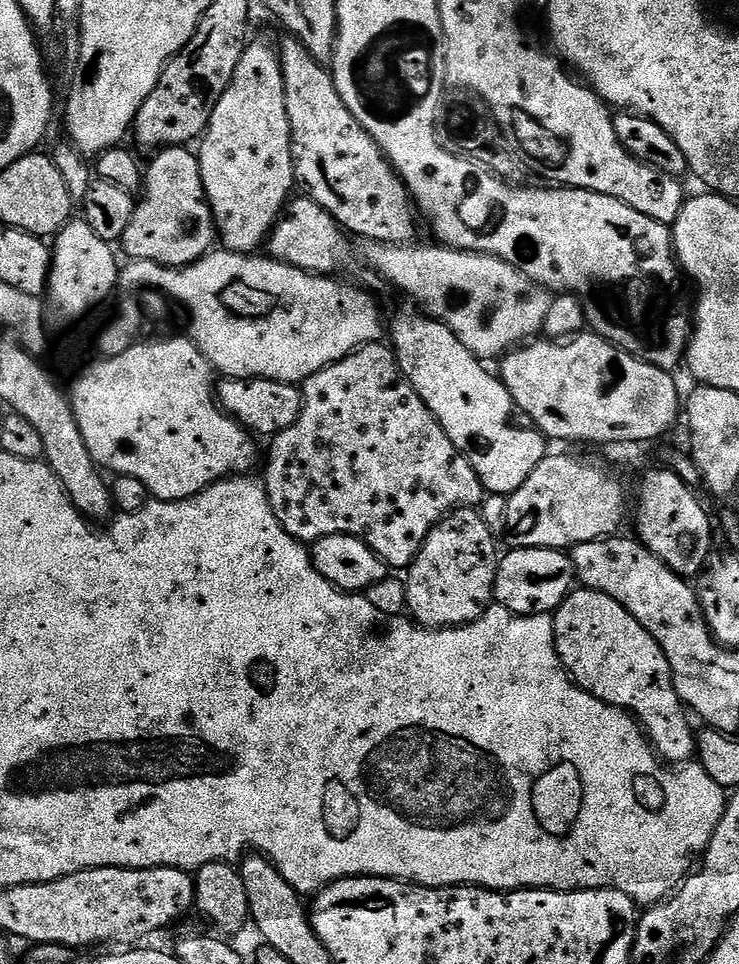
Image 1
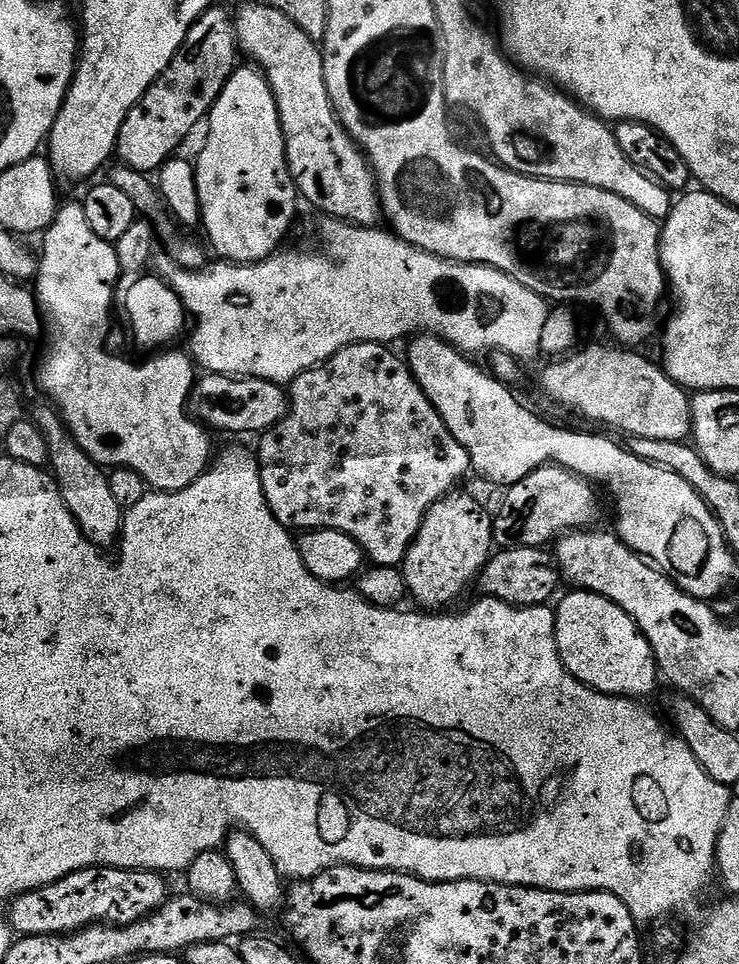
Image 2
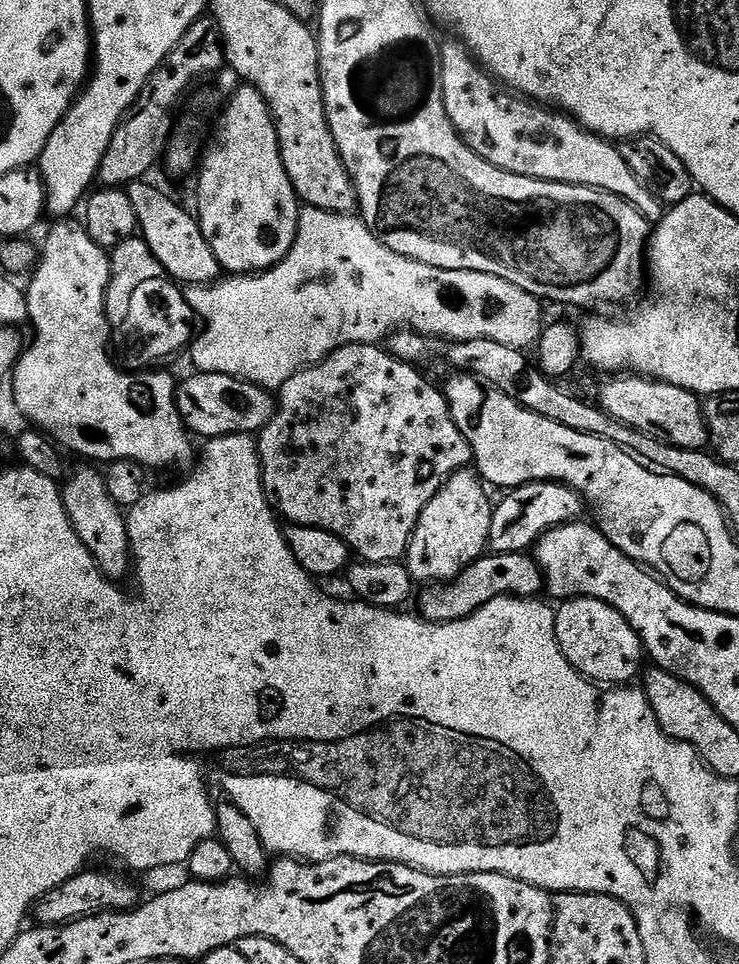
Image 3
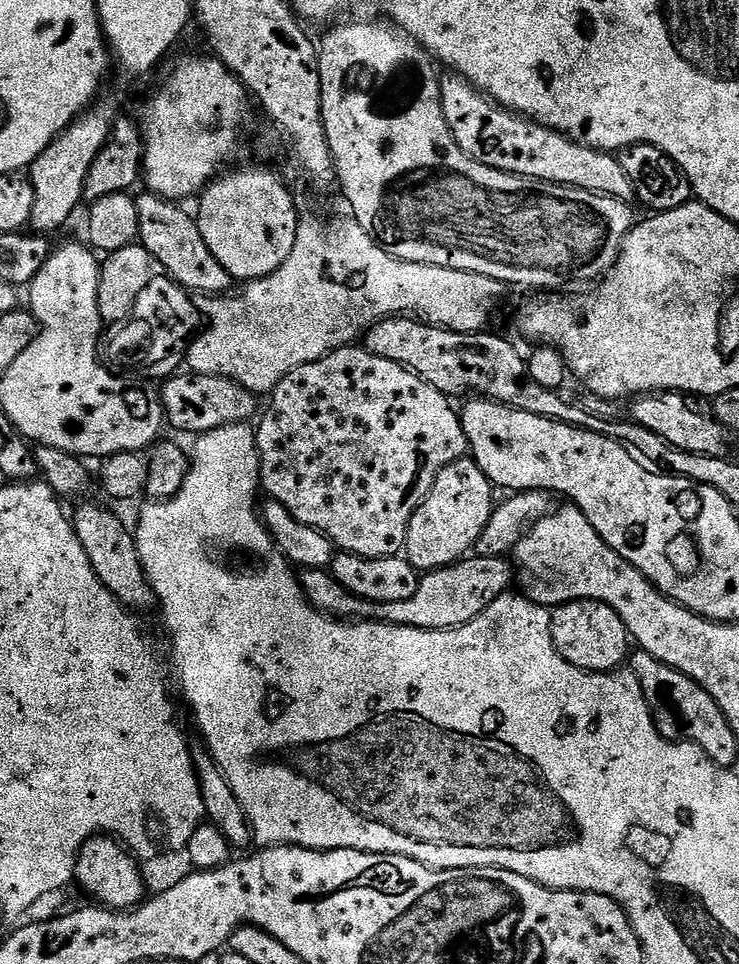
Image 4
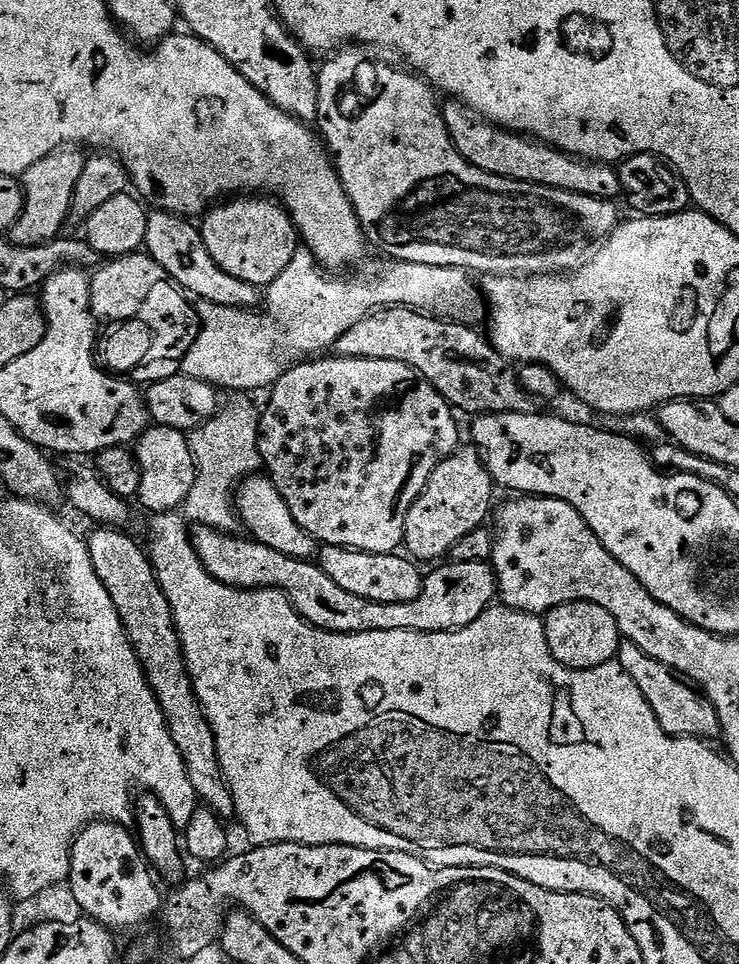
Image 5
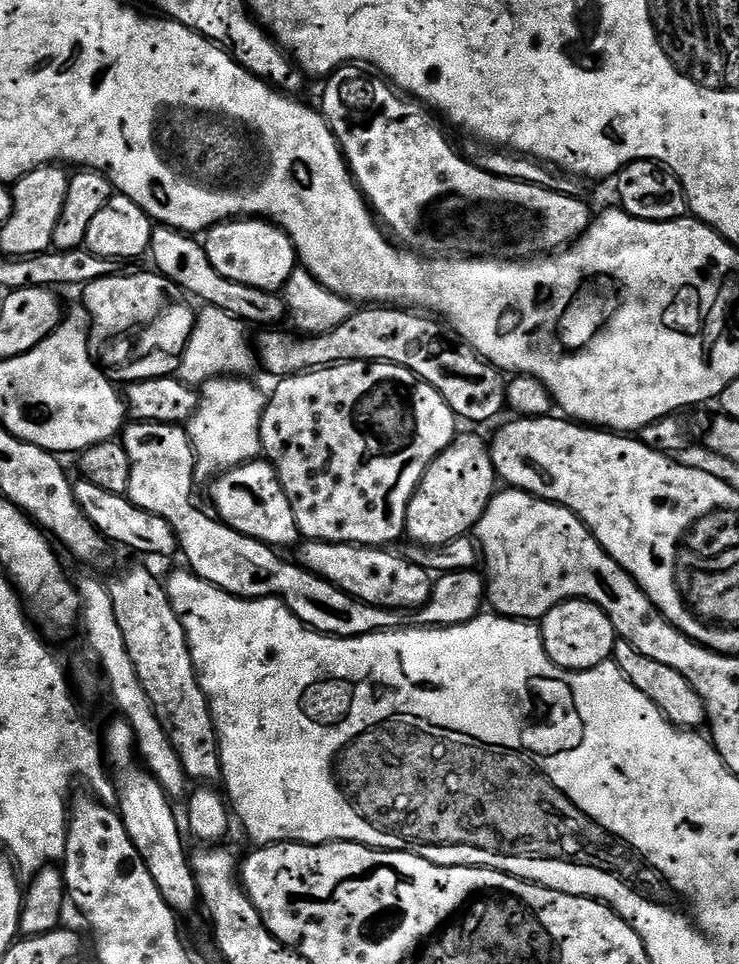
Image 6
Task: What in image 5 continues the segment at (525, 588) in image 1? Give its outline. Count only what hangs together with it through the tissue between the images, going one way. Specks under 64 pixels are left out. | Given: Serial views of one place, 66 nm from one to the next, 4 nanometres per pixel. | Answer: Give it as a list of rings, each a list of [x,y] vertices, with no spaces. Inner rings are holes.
[[[196,526],[191,529],[190,535],[192,537],[192,549],[198,554],[198,558],[202,562],[202,566],[209,572],[212,577],[218,582],[222,582],[231,588],[247,588],[249,590],[254,588],[279,588],[285,596],[288,597],[289,602],[296,607],[296,612],[308,624],[313,624],[315,628],[321,628],[323,632],[341,632],[342,634],[350,634],[351,632],[373,632],[374,630],[406,630],[407,632],[456,632],[459,628],[470,626],[470,622],[475,620],[483,614],[488,608],[493,607],[494,601],[497,599],[498,593],[496,591],[496,571],[493,570],[491,563],[488,562],[458,562],[452,560],[451,562],[441,563],[432,573],[427,573],[424,576],[424,585],[418,594],[418,598],[414,598],[414,602],[370,602],[366,598],[358,598],[358,594],[350,594],[350,590],[342,590],[342,586],[338,586],[338,582],[334,582],[334,578],[330,578],[330,574],[326,574],[326,570],[322,570],[319,563],[312,560],[299,560],[298,558],[290,558],[286,554],[278,554],[278,550],[270,550],[270,546],[259,544],[257,540],[251,538],[243,538],[239,540],[239,535],[225,534],[215,528],[205,528],[203,526]]]

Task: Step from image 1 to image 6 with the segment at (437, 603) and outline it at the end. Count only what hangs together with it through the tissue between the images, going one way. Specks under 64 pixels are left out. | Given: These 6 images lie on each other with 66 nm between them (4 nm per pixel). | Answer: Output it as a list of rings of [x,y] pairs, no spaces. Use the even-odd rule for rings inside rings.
[[[472,432],[465,436],[464,433],[457,434],[450,446],[430,462],[426,474],[422,474],[422,482],[418,482],[410,498],[404,527],[407,539],[413,544],[423,544],[425,548],[437,548],[453,538],[469,535],[497,488],[498,477],[489,441]]]

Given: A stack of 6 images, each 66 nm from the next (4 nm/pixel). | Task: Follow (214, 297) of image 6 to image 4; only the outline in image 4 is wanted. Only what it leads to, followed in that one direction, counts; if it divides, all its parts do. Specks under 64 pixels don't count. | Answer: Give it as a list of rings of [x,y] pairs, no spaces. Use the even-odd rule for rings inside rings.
[[[145,191],[144,196],[135,197],[138,210],[138,237],[139,243],[168,272],[168,275],[180,285],[181,288],[192,294],[207,294],[219,296],[233,291],[234,278],[210,254],[210,246],[202,242],[200,225],[197,217],[188,212],[183,212],[179,203],[163,200],[152,192]]]

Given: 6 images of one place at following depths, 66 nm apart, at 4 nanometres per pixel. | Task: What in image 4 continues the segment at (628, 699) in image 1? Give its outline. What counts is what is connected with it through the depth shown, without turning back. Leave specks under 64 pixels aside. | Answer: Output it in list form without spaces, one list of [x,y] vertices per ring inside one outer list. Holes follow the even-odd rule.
[[[575,600],[551,609],[551,614],[552,637],[558,654],[562,654],[562,658],[566,658],[566,662],[578,666],[583,672],[614,672],[623,665],[620,664],[623,660],[625,663],[629,659],[630,637],[628,631],[622,622],[622,618],[618,618],[618,614],[614,614],[614,610],[610,606],[593,600]]]

